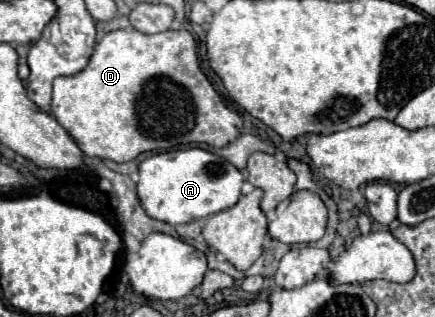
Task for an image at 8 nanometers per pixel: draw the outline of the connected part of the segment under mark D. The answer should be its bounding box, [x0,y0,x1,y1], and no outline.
[52,29,242,163]

